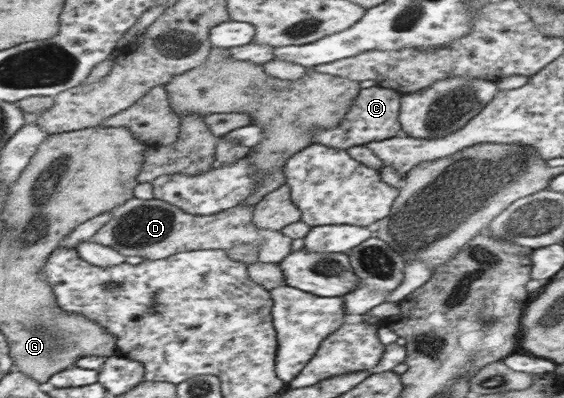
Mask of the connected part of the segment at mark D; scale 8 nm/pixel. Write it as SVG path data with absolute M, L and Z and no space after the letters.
M133 198L113 211L114 220L104 226L93 240L114 247L127 257L144 256L150 260L160 260L174 257L184 251L228 250L250 245L260 250L260 262L274 264L283 261L293 252L292 238L280 231L261 230L254 226L254 205L240 204L215 215L198 216L190 214L181 206L158 198L147 201Z

